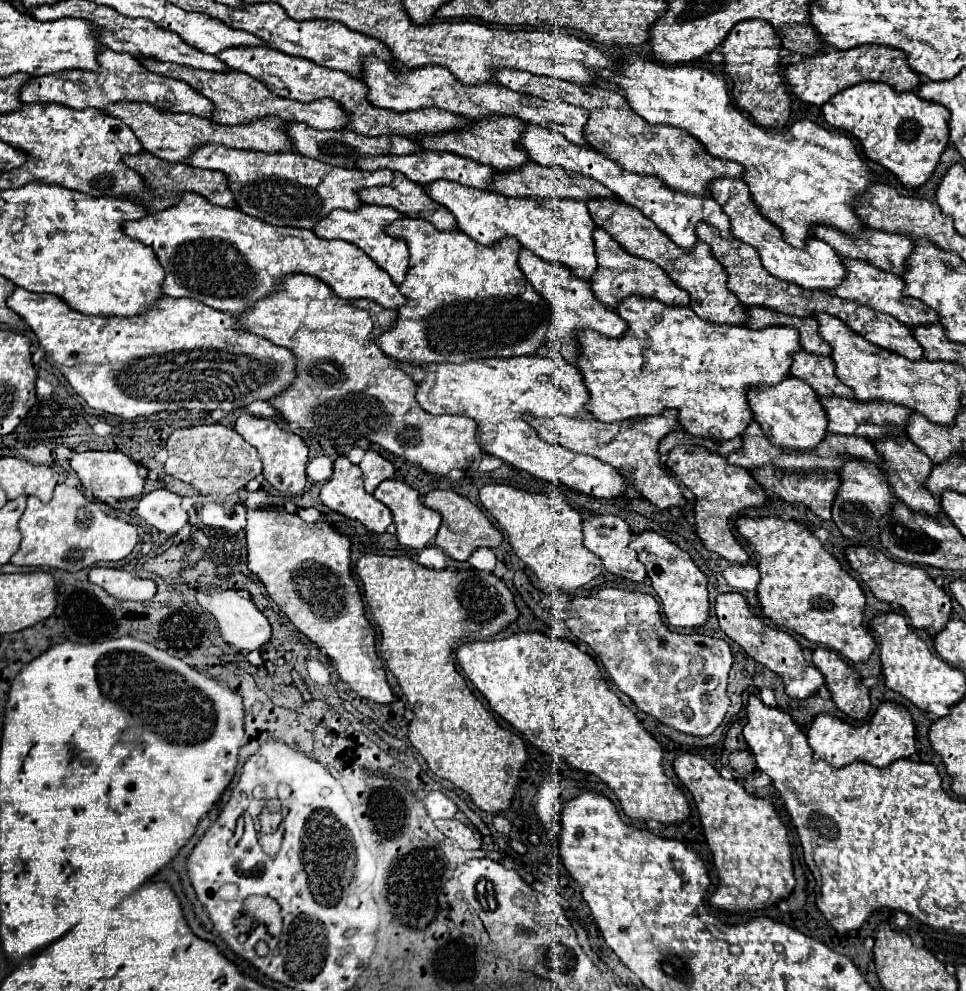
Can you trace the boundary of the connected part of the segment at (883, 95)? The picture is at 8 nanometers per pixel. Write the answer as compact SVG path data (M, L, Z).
M862 82L842 90L822 108L830 126L858 138L862 152L890 170L904 188L920 188L948 146L948 110L918 98L916 92L894 92L882 82Z

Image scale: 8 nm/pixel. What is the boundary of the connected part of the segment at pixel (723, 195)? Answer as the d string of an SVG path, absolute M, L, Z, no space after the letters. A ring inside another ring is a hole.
M716 178L712 180L712 184L708 186L712 198L722 206L722 210L728 214L730 218L730 230L732 236L742 240L744 244L750 244L752 248L756 248L762 266L780 280L788 280L794 282L802 288L810 288L810 290L832 290L836 288L842 280L844 280L844 266L838 260L838 254L822 240L818 240L816 236L808 238L806 248L794 248L788 246L780 234L780 230L768 222L764 216L758 214L754 202L750 200L750 190L746 186L746 182L742 178Z

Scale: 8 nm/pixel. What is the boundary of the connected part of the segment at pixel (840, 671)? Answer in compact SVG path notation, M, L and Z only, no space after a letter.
M820 646L812 652L812 662L824 674L838 710L854 720L864 720L870 712L870 690L862 684L858 672L852 670L836 652Z

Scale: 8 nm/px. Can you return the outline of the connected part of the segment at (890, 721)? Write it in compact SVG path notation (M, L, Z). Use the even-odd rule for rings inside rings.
M882 702L872 720L860 726L850 726L830 714L818 714L814 716L806 736L816 756L826 760L834 768L848 766L856 760L884 768L900 758L910 758L916 752L916 728L912 716L904 706L892 702Z

